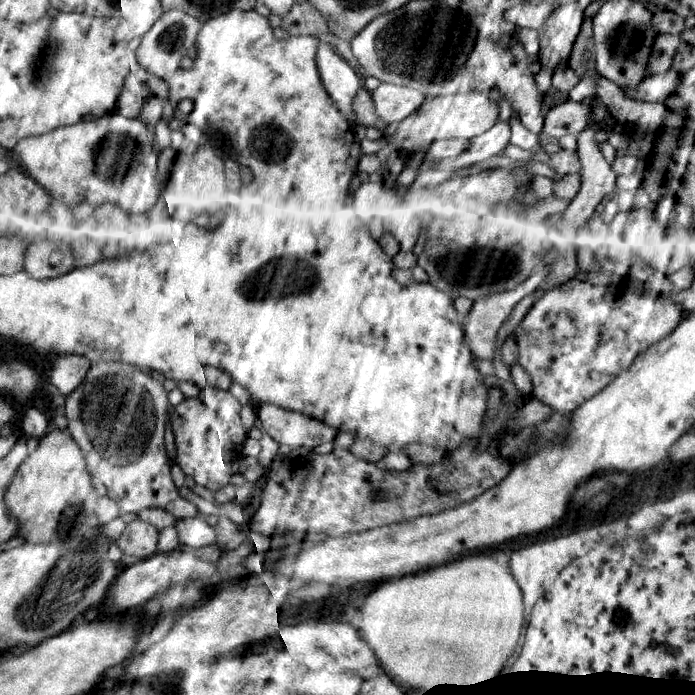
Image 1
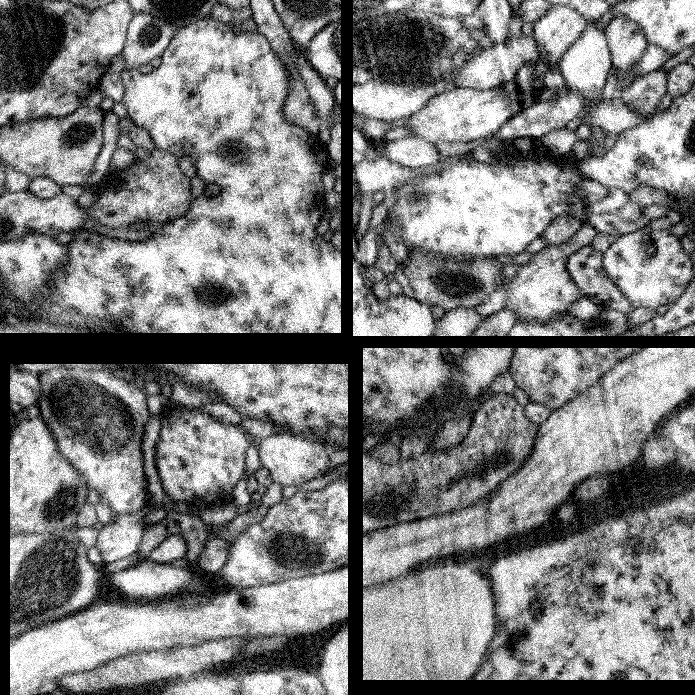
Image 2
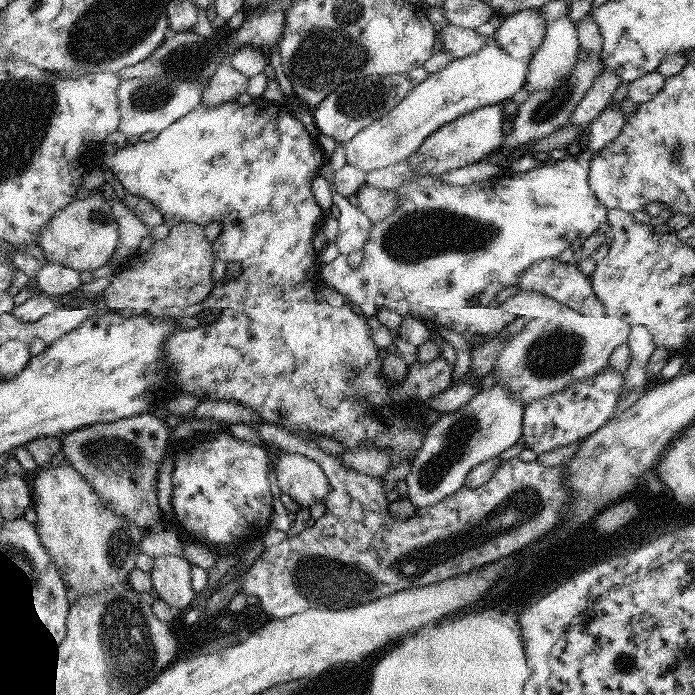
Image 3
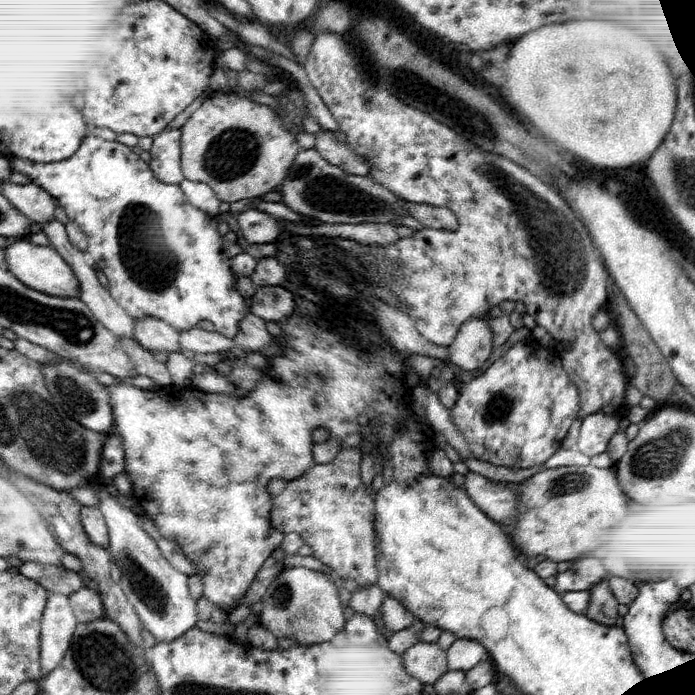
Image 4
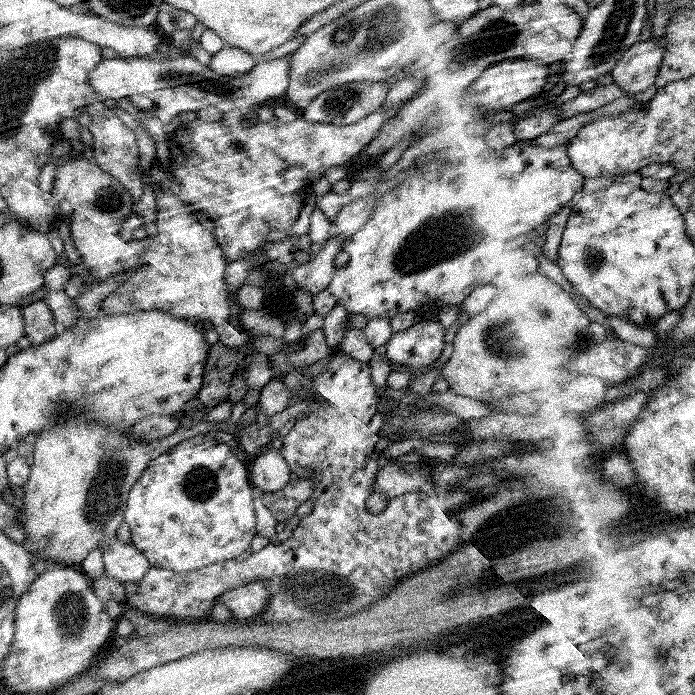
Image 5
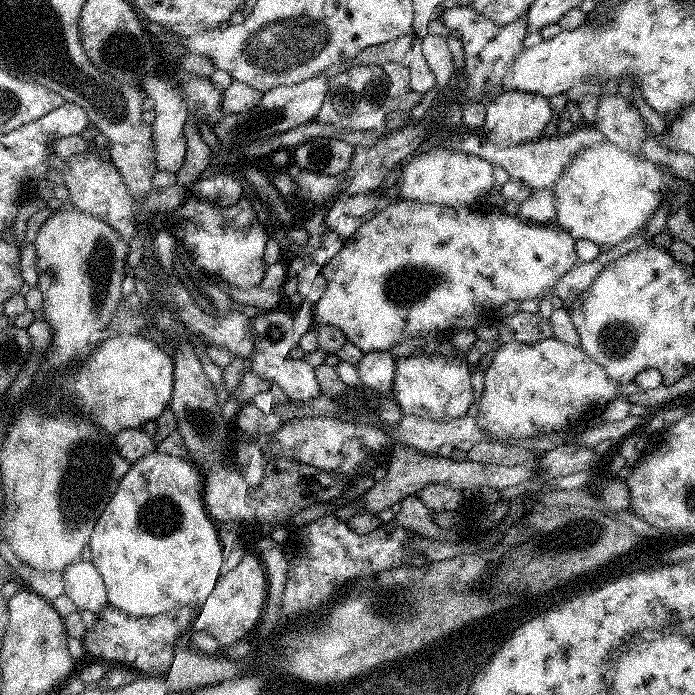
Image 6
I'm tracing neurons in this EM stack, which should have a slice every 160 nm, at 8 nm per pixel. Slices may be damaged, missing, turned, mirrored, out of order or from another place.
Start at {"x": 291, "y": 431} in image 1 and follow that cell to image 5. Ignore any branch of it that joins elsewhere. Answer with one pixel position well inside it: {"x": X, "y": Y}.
{"x": 270, "y": 471}

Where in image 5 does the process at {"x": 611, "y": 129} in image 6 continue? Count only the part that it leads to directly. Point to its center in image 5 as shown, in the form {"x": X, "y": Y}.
{"x": 638, "y": 68}

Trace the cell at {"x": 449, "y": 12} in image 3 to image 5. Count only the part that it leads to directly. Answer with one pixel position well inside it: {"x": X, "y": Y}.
{"x": 453, "y": 4}

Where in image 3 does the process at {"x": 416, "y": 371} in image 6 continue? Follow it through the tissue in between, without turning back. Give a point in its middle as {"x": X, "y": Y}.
{"x": 293, "y": 349}

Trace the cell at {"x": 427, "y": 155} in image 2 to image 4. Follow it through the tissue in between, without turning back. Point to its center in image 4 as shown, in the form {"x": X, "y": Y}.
{"x": 152, "y": 334}

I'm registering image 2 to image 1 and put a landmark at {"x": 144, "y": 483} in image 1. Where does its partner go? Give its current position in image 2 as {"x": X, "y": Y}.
{"x": 125, "y": 497}

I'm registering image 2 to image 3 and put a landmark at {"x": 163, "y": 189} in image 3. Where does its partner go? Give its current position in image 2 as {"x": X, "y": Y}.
{"x": 153, "y": 109}

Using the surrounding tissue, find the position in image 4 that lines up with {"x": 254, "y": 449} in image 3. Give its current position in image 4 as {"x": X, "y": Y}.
{"x": 473, "y": 387}

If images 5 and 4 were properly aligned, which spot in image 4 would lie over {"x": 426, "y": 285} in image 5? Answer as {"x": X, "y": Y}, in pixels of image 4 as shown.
{"x": 192, "y": 243}

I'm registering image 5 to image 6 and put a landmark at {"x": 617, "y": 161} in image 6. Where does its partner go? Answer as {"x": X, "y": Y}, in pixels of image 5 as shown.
{"x": 618, "y": 115}

